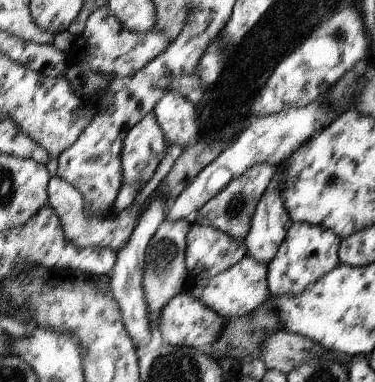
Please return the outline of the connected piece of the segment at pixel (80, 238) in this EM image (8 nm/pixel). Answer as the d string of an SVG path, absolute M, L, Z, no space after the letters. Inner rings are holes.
M58 175L49 182L49 203L53 210L61 218L61 223L65 230L65 239L69 240L79 250L84 248L108 248L118 253L130 239L135 225L137 224L139 215L145 208L146 195L148 195L148 187L142 187L142 195L138 195L138 203L134 203L134 207L127 207L119 213L115 213L111 217L91 218L85 212L85 203L82 201L82 195L71 183L62 179Z

